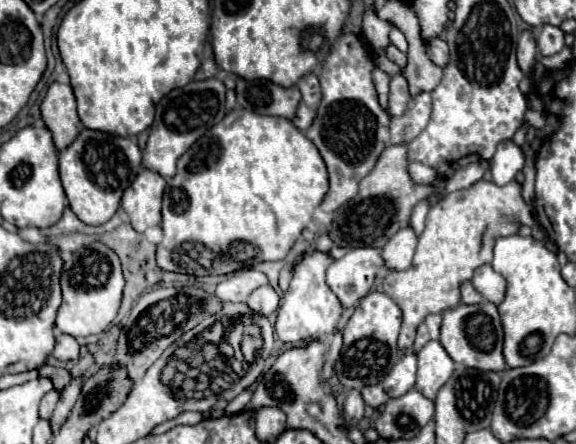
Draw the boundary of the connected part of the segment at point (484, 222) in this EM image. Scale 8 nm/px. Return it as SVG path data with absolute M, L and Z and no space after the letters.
M477 181L467 189L445 195L433 205L425 219L425 229L417 239L413 265L407 271L389 271L383 283L385 293L403 311L401 333L397 345L413 347L413 331L431 313L443 313L461 301L459 285L473 277L473 271L491 263L493 243L501 235L517 233L519 225L533 225L535 211L521 197L521 185L511 181L503 187L491 181Z

